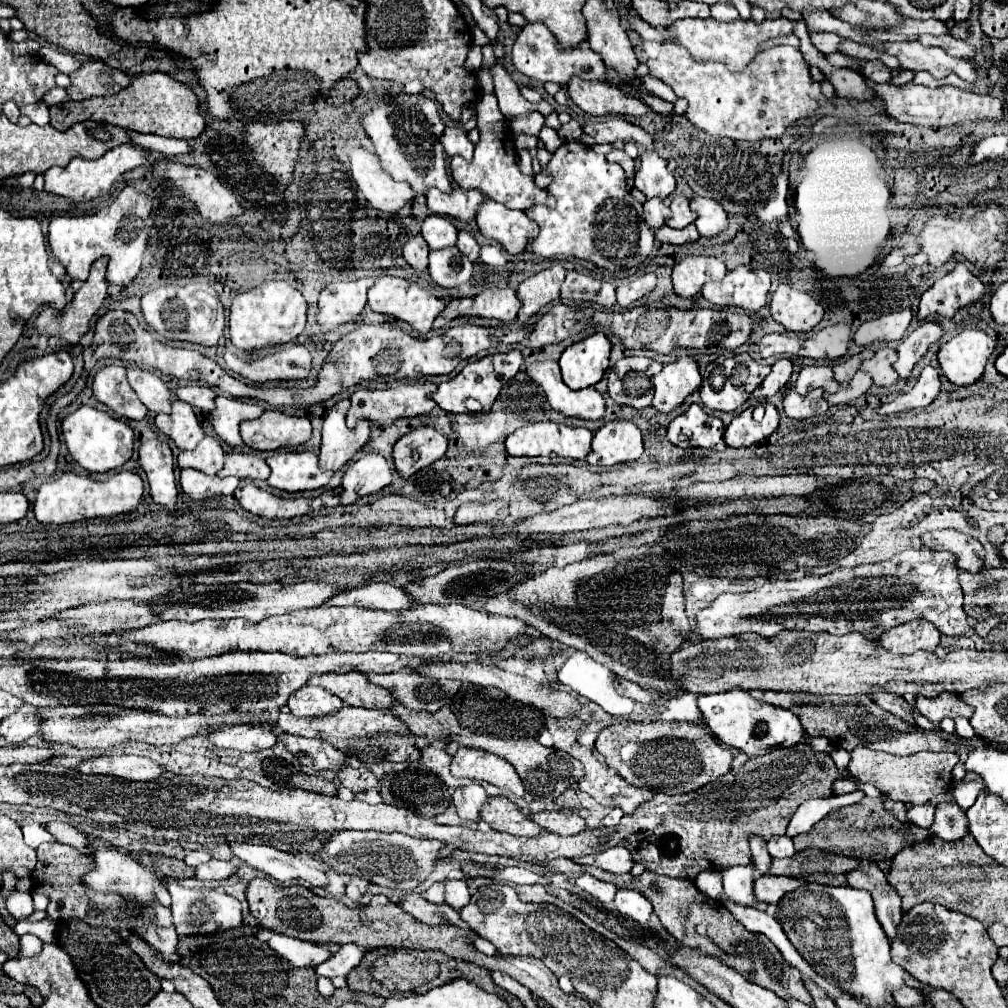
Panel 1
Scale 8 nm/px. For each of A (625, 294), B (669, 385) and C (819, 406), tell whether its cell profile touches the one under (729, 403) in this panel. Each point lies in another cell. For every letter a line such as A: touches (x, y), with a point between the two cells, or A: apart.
A: apart
B: touches (702, 380)
C: apart

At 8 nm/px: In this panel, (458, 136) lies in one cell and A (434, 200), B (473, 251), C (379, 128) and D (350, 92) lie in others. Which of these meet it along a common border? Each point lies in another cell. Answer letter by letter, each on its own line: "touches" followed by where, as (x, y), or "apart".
A: apart
B: apart
C: touches (441, 143)
D: apart

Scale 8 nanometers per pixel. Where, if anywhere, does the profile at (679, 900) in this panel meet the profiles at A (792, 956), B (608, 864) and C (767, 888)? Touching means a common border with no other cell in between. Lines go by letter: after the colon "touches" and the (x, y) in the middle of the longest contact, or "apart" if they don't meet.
A: touches (765, 936)
B: touches (616, 873)
C: apart

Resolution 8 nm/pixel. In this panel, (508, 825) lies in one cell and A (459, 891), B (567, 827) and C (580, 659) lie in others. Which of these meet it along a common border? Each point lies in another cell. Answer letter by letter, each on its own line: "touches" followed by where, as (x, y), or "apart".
A: apart
B: touches (534, 821)
C: apart

